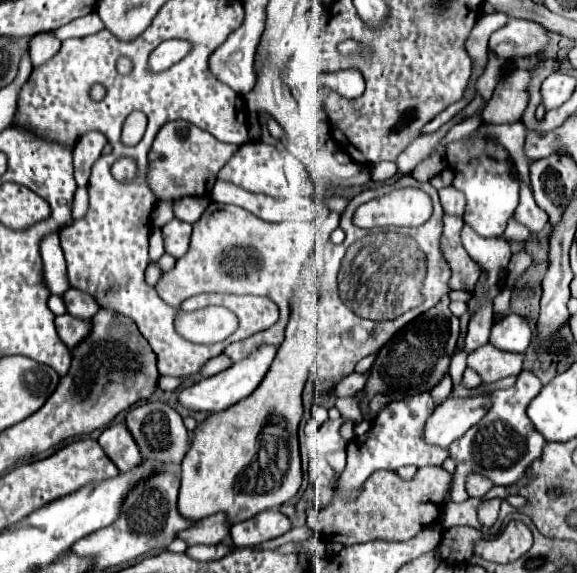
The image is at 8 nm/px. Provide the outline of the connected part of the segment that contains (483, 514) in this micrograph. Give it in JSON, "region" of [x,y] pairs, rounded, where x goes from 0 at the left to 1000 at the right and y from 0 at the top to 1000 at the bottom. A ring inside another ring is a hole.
{"region":[[[856,869],[837,874],[828,885],[828,906],[837,920],[851,921],[861,904],[868,881],[868,871]]]}

